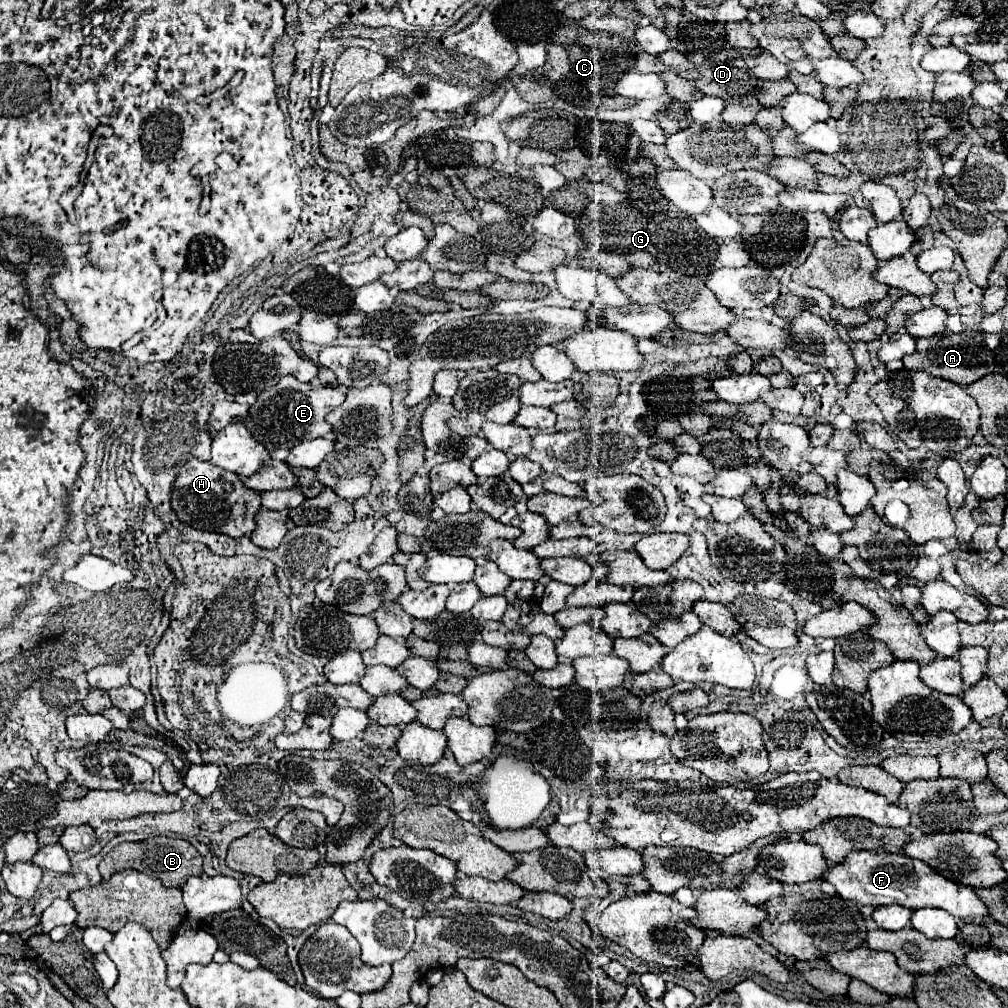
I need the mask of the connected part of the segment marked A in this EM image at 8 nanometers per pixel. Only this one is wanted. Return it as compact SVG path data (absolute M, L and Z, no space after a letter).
M944 331L942 335L932 337L932 339L918 339L916 345L918 345L916 351L912 355L904 355L902 359L904 367L910 371L924 371L924 373L954 381L964 387L996 371L994 353L986 347L984 333L980 331L962 331L962 333Z

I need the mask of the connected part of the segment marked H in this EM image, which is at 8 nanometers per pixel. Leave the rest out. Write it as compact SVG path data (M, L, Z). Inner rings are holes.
M190 459L178 471L178 477L174 481L172 507L180 521L196 529L216 531L230 537L242 537L242 535L252 535L252 531L256 529L260 493L244 487L238 475L232 475L220 467L214 467L208 461Z

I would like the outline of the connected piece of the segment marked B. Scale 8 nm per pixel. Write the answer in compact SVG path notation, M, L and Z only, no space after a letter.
M150 837L140 843L120 843L100 861L100 875L104 877L104 881L108 881L114 873L124 869L136 869L140 873L156 877L164 883L164 887L182 887L188 877L202 875L202 857L194 845L182 839Z

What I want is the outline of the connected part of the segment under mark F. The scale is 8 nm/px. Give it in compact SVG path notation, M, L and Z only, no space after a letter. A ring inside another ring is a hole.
M856 851L848 855L844 863L832 865L824 879L836 887L842 899L850 899L860 905L902 905L912 911L924 907L938 907L964 921L972 921L976 917L990 917L988 907L972 887L944 879L942 875L934 873L926 863L902 853L894 855L886 851Z

